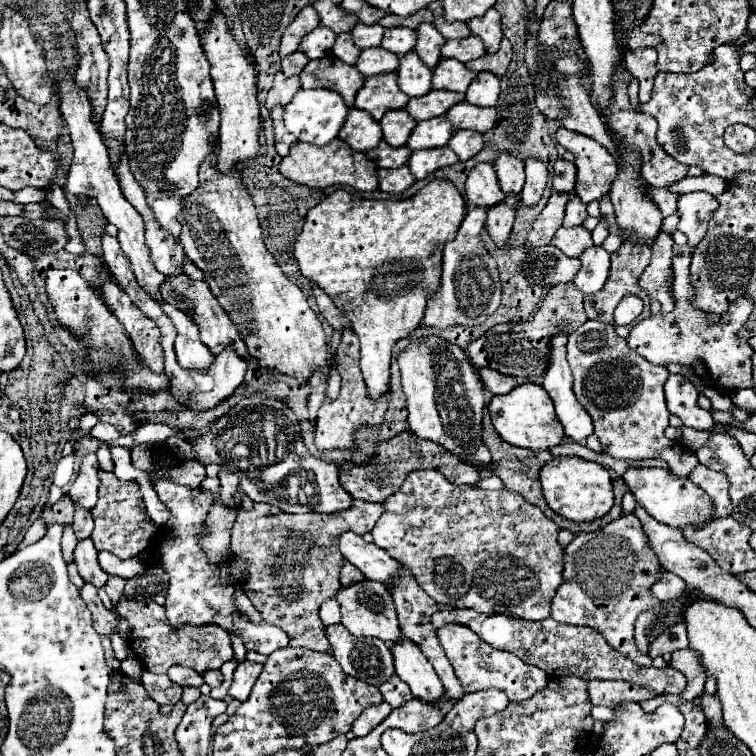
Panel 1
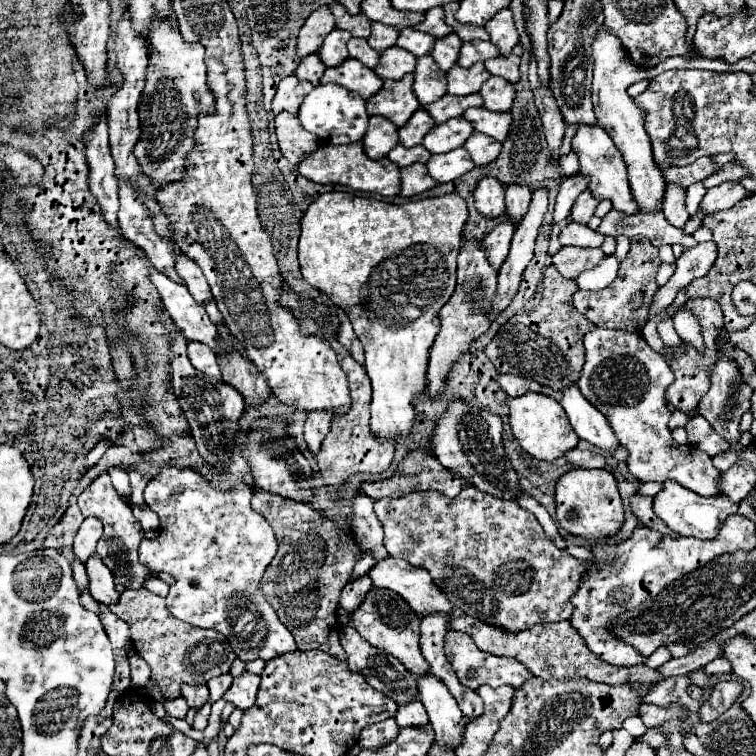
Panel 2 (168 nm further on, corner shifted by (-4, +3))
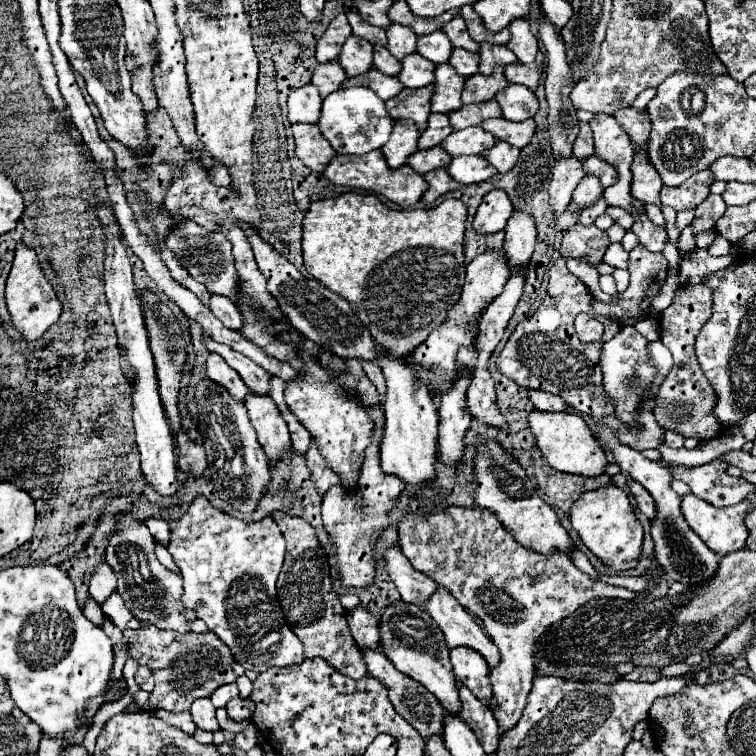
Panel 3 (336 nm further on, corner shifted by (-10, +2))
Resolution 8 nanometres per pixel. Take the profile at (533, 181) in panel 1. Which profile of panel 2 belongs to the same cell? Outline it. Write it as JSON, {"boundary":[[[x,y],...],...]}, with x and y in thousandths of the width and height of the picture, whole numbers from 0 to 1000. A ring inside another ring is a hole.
{"boundary":[[[709,250],[704,255],[701,279],[683,300],[675,335],[659,358],[659,382],[653,390],[653,411],[648,411],[648,425],[656,425],[656,419],[672,406],[672,401],[683,390],[690,372],[690,361],[706,340],[706,319],[722,276],[725,276],[722,250]]]}

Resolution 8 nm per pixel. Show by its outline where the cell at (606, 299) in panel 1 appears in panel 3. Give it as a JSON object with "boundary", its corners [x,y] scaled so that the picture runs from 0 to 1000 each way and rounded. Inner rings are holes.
{"boundary":[[[844,323],[833,333],[833,347],[831,347],[833,378],[831,378],[831,384],[825,389],[812,389],[807,402],[802,402],[796,397],[783,397],[786,413],[799,418],[802,423],[810,423],[810,426],[817,426],[817,429],[833,429],[836,423],[852,423],[860,413],[862,397],[868,394],[868,389],[873,386],[873,381],[881,370],[881,357],[884,357],[884,347],[873,333],[860,333],[849,323]]]}

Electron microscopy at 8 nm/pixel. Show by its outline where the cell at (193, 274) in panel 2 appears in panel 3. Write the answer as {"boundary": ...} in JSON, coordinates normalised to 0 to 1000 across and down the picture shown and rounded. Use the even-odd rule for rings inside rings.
{"boundary":[[[280,389],[278,392],[278,399],[275,399],[275,407],[280,410],[280,415],[299,431],[299,434],[307,434],[307,437],[317,437],[317,415],[312,413],[312,405],[304,394],[299,392],[291,392],[291,389]]]}

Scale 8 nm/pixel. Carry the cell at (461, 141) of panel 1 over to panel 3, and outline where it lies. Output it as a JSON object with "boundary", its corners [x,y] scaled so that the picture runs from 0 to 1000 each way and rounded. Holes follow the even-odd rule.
{"boundary":[[[659,185],[651,196],[646,196],[646,201],[640,201],[640,209],[643,209],[659,228],[667,230],[667,228],[672,228],[672,225],[683,217],[685,204],[688,204],[685,196],[675,193],[675,190],[664,188],[664,185]]]}

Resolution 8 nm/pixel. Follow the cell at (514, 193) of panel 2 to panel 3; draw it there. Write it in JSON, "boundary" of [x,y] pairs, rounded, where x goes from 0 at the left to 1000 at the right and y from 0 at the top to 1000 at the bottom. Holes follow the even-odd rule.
{"boundary":[[[680,278],[667,307],[669,307],[667,336],[672,339],[677,357],[685,352],[696,352],[701,347],[709,320],[709,299],[704,283],[693,278]]]}

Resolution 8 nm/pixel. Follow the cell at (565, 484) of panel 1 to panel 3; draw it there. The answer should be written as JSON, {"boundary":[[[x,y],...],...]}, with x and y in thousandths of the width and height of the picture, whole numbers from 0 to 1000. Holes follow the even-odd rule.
{"boundary":[[[804,640],[799,646],[767,653],[767,659],[754,672],[754,690],[772,722],[799,746],[807,746],[812,754],[828,754],[841,746],[849,725],[849,693],[839,683],[831,653],[823,646]]]}

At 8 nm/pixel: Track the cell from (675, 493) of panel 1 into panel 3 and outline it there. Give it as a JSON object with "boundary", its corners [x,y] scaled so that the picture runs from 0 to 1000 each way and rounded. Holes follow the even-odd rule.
{"boundary":[[[907,653],[902,656],[902,680],[905,680],[905,688],[910,690],[910,696],[929,712],[929,717],[944,728],[947,733],[966,733],[966,730],[974,730],[984,722],[984,714],[989,712],[987,706],[987,696],[984,696],[984,683],[992,672],[992,664],[989,661],[981,661],[971,669],[960,669],[960,672],[947,672],[931,661],[926,661],[921,653]]]}

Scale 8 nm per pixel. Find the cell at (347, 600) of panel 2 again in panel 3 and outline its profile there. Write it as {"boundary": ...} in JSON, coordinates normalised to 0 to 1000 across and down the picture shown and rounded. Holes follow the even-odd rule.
{"boundary":[[[471,802],[458,815],[466,844],[476,857],[500,857],[503,839],[500,839],[500,817],[481,802]]]}

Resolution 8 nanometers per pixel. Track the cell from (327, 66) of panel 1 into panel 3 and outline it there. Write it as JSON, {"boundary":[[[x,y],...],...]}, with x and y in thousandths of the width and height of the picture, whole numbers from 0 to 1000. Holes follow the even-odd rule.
{"boundary":[[[489,90],[481,101],[487,106],[481,114],[487,114],[489,119],[495,119],[505,132],[513,132],[513,130],[524,127],[534,116],[521,101],[511,101],[503,93],[497,93],[497,90]]]}

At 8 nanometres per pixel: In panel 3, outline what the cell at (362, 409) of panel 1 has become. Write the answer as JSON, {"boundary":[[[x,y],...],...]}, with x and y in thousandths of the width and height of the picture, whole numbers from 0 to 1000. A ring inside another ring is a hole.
{"boundary":[[[474,500],[471,511],[471,524],[476,526],[479,540],[495,558],[495,571],[489,577],[489,590],[484,593],[484,603],[476,619],[474,640],[468,648],[452,646],[452,640],[442,640],[429,656],[426,656],[426,693],[439,709],[439,720],[444,722],[444,738],[447,738],[447,757],[450,767],[458,775],[484,775],[495,765],[495,728],[492,720],[503,709],[503,704],[513,696],[511,677],[524,667],[526,653],[534,648],[534,638],[521,630],[511,627],[503,616],[503,603],[500,603],[500,590],[505,582],[505,566],[508,566],[508,542],[503,532],[503,521],[497,519],[495,508],[484,500]]]}

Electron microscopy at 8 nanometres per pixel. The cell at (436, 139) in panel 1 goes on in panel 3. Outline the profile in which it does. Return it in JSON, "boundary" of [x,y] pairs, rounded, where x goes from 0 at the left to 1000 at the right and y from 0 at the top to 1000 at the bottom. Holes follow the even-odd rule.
{"boundary":[[[619,167],[614,172],[601,172],[598,180],[593,180],[582,193],[595,206],[611,206],[611,204],[638,204],[653,188],[656,183],[638,167]]]}

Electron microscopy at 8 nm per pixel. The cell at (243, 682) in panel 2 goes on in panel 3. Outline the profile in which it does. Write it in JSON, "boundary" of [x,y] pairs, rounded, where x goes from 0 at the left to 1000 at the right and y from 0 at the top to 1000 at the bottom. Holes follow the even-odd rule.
{"boundary":[[[307,923],[302,931],[299,931],[299,939],[302,939],[302,947],[310,950],[310,952],[325,952],[333,947],[336,942],[336,931],[331,923]]]}

